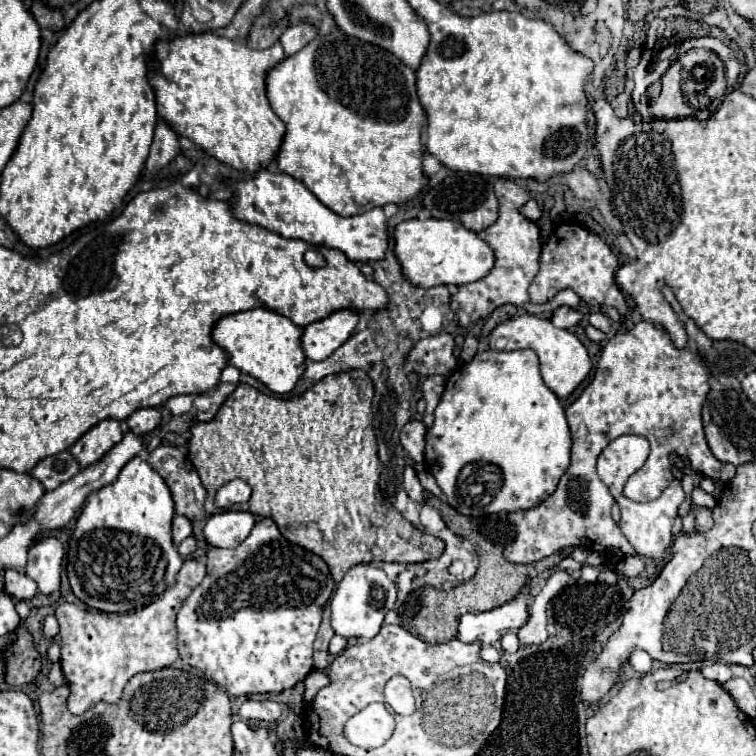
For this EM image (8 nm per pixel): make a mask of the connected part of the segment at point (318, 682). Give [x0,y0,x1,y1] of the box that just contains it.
[304,670,330,700]

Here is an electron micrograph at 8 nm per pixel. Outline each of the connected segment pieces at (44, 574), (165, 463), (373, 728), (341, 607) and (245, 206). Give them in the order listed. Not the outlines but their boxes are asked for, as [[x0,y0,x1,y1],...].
[[26,538,64,594],[148,446,206,520],[344,704,394,748],[330,564,398,638],[232,170,388,262]]

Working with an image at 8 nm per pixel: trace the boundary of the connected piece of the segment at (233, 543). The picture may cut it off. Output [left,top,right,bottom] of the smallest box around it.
[204,512,256,548]

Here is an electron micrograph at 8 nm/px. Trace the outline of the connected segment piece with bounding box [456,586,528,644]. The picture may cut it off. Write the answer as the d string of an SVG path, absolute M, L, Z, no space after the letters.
M528 586L522 588L522 592L510 600L508 604L488 610L488 612L478 612L478 614L464 614L460 618L458 626L458 640L464 644L480 642L480 644L492 644L500 640L510 630L518 630L526 618L528 618Z

